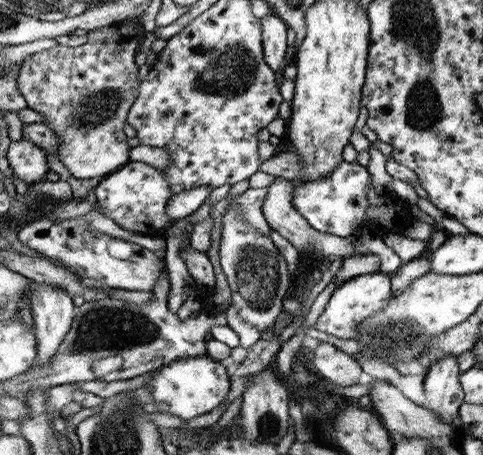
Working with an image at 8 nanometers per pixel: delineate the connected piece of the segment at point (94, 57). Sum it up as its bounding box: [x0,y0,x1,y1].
[19,18,145,179]

